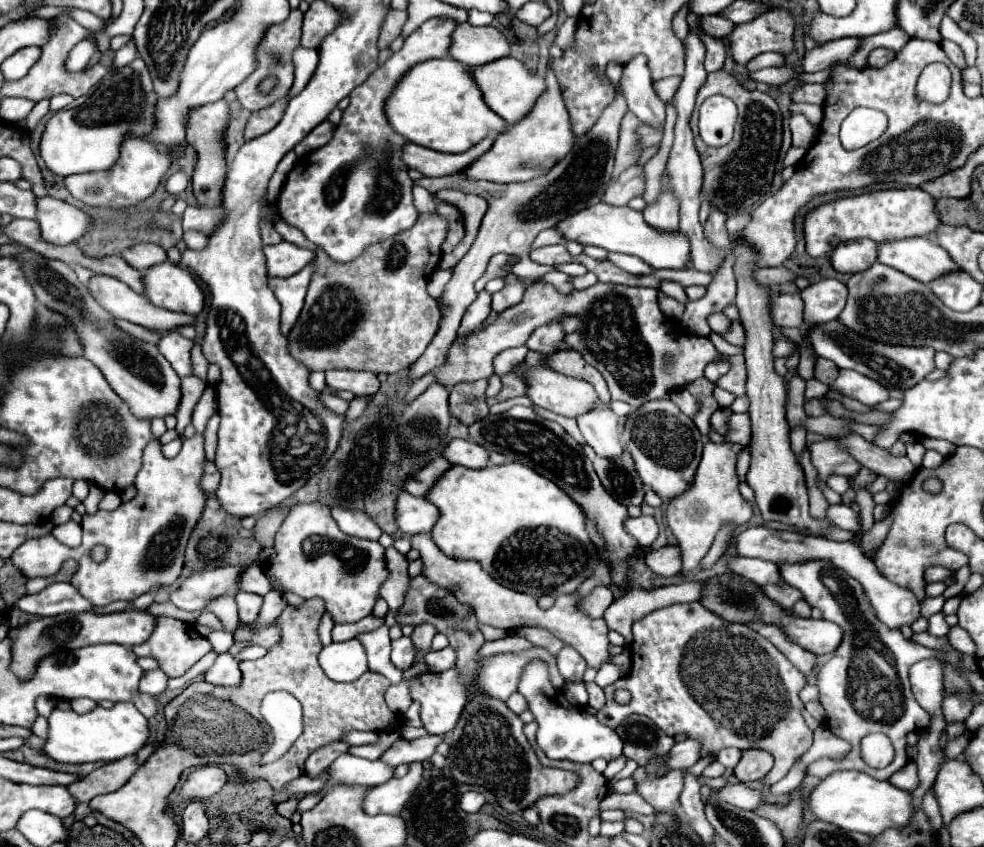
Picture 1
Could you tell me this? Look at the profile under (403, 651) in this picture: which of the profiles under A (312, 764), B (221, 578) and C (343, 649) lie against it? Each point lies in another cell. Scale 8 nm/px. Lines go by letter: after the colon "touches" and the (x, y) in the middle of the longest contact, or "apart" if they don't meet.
A: apart
B: apart
C: apart

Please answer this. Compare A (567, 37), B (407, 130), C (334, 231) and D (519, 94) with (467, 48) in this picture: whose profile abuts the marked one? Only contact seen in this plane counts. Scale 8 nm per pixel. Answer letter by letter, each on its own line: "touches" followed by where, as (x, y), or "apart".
A: apart
B: touches (460, 61)
C: touches (451, 39)
D: touches (492, 61)

